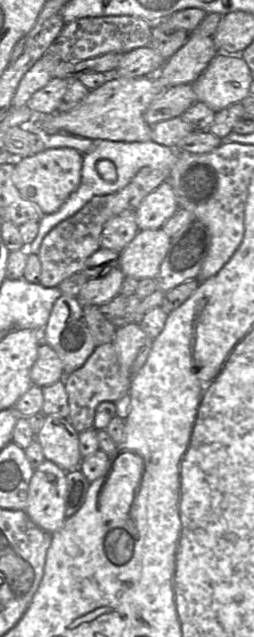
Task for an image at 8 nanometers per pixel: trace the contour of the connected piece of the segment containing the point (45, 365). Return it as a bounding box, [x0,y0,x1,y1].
[31,343,64,387]

